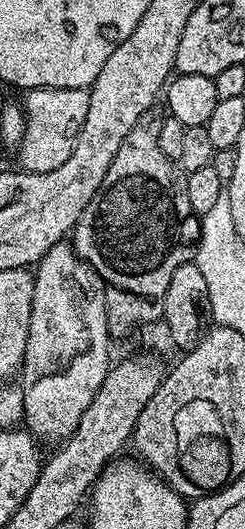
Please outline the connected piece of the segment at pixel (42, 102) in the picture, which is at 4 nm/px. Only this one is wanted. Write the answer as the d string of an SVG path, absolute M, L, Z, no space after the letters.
M36 87L25 92L24 110L26 113L26 128L22 143L16 148L16 155L20 162L21 170L48 173L52 169L60 169L68 157L72 157L72 149L78 144L78 137L82 134L84 117L88 117L88 101L90 92L87 88L56 89L55 87Z

